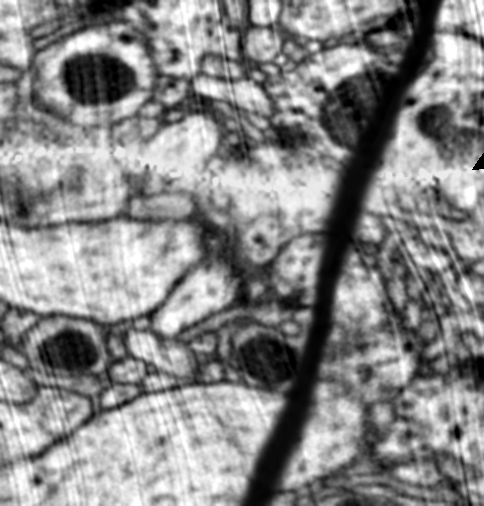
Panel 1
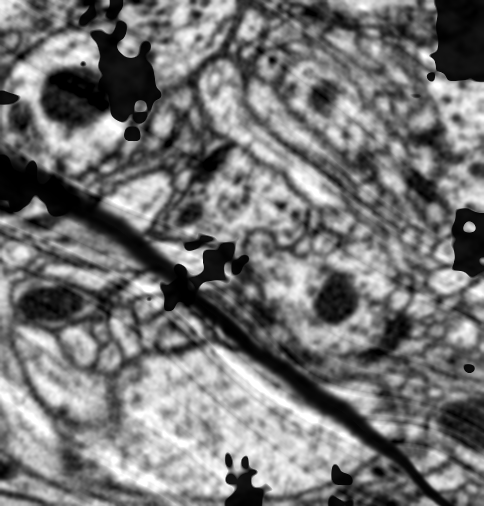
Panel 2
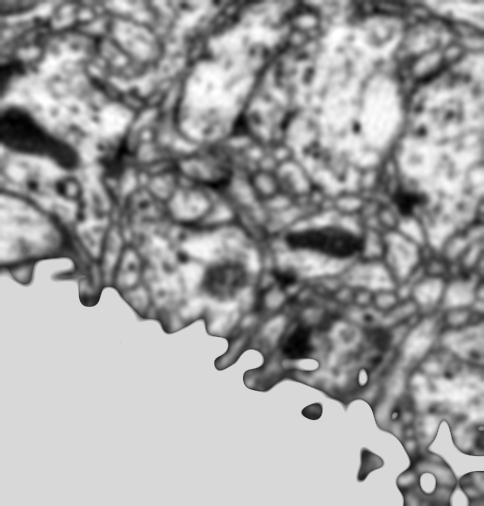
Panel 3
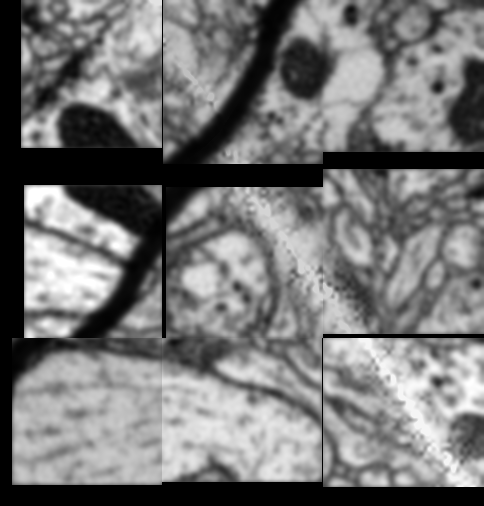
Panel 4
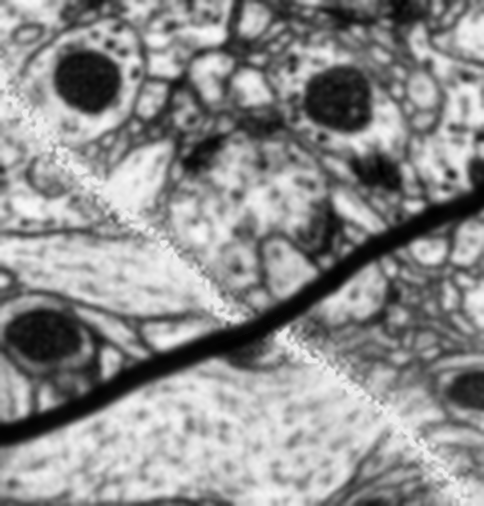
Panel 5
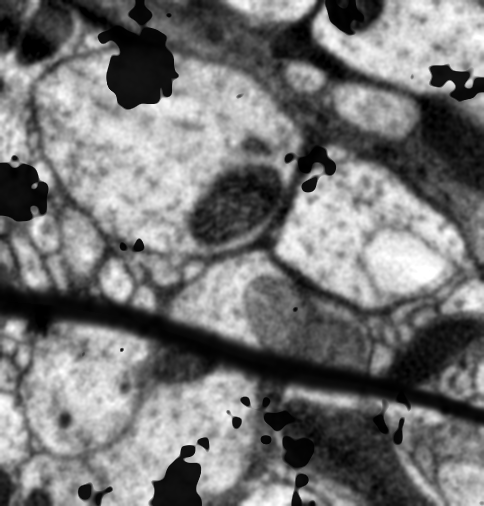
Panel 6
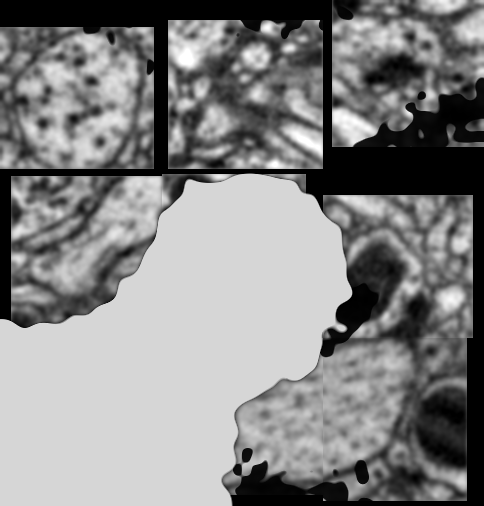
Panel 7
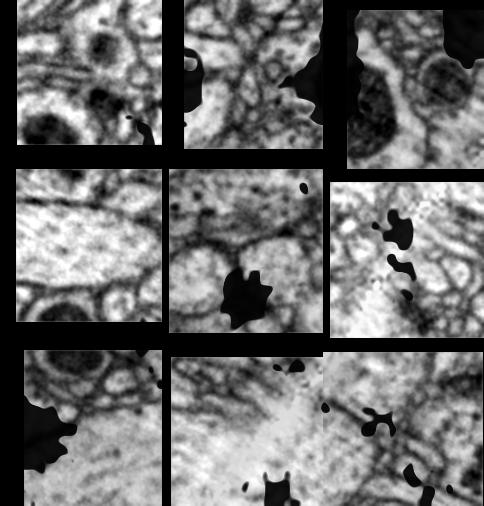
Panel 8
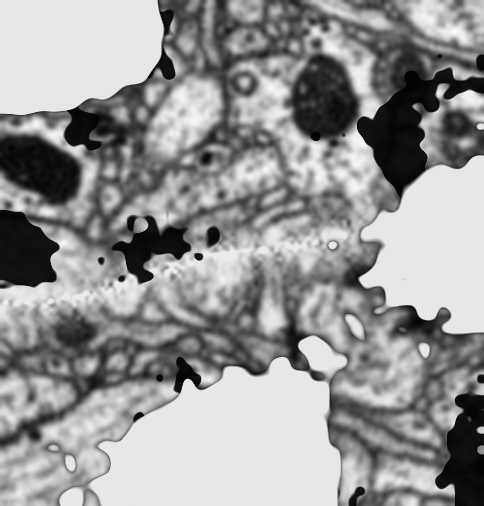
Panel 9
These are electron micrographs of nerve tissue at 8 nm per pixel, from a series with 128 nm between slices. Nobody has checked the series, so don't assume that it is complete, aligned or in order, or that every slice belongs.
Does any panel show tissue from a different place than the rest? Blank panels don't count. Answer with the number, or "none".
6

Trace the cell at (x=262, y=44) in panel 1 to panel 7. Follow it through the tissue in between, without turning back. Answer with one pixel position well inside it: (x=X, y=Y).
(x=257, y=56)

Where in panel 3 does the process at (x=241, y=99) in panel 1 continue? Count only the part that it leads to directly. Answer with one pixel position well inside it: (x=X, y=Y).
(x=135, y=40)

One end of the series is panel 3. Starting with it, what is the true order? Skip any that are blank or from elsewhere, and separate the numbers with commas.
3, 4, 9, 8, 1, 5, 2, 7

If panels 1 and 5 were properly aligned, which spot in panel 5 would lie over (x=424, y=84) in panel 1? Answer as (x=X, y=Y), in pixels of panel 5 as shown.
(x=457, y=120)

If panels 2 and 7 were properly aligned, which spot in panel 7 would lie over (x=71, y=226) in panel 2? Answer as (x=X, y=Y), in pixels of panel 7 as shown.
(x=59, y=247)

